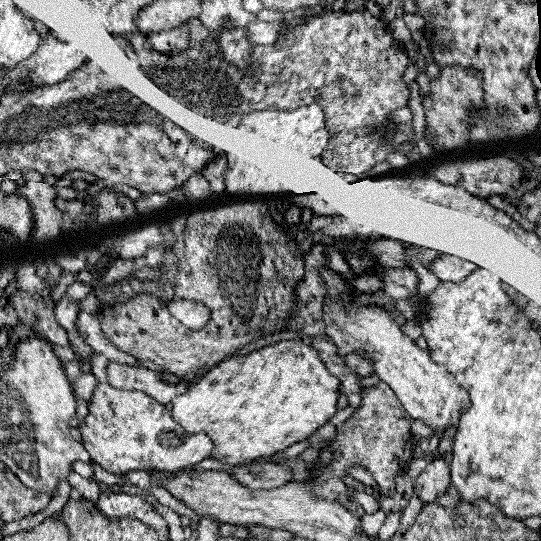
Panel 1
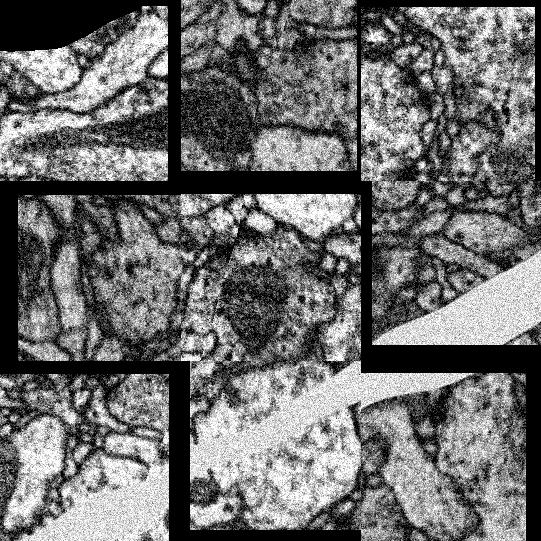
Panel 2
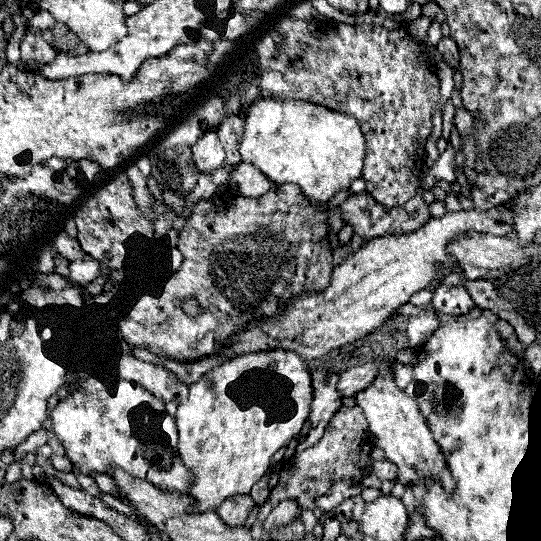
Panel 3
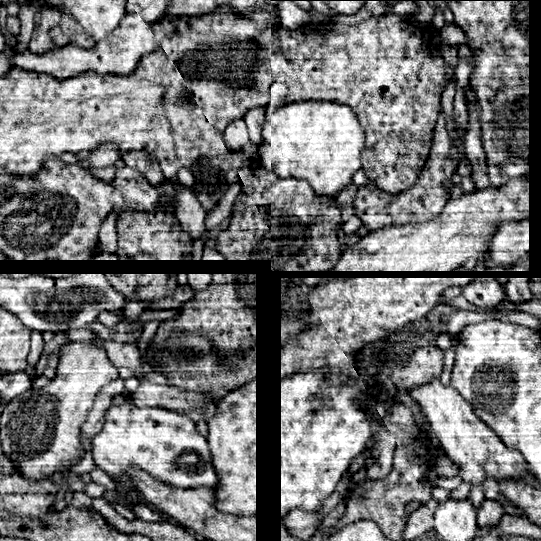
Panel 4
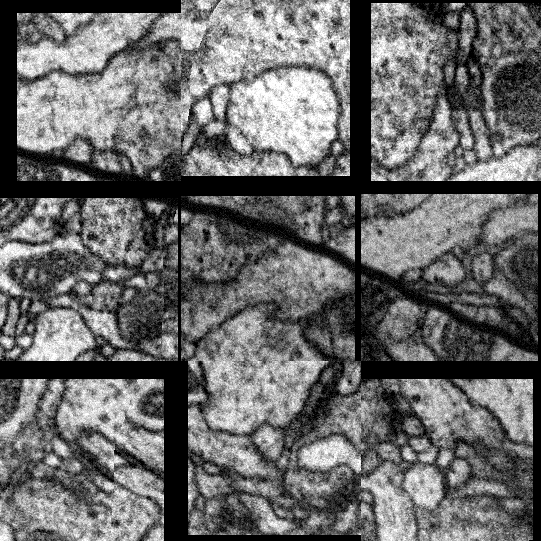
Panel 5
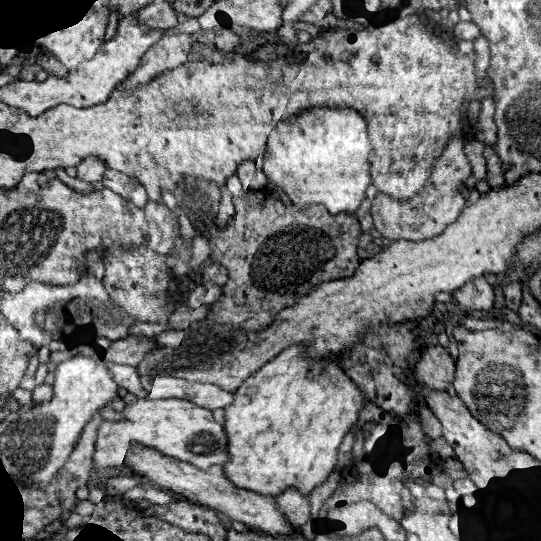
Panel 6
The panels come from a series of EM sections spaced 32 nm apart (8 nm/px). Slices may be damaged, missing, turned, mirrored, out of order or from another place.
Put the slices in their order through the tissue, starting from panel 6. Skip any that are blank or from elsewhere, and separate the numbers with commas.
6, 5, 4, 3, 2, 1

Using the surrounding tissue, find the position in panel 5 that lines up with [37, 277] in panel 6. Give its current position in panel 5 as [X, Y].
[16, 236]

